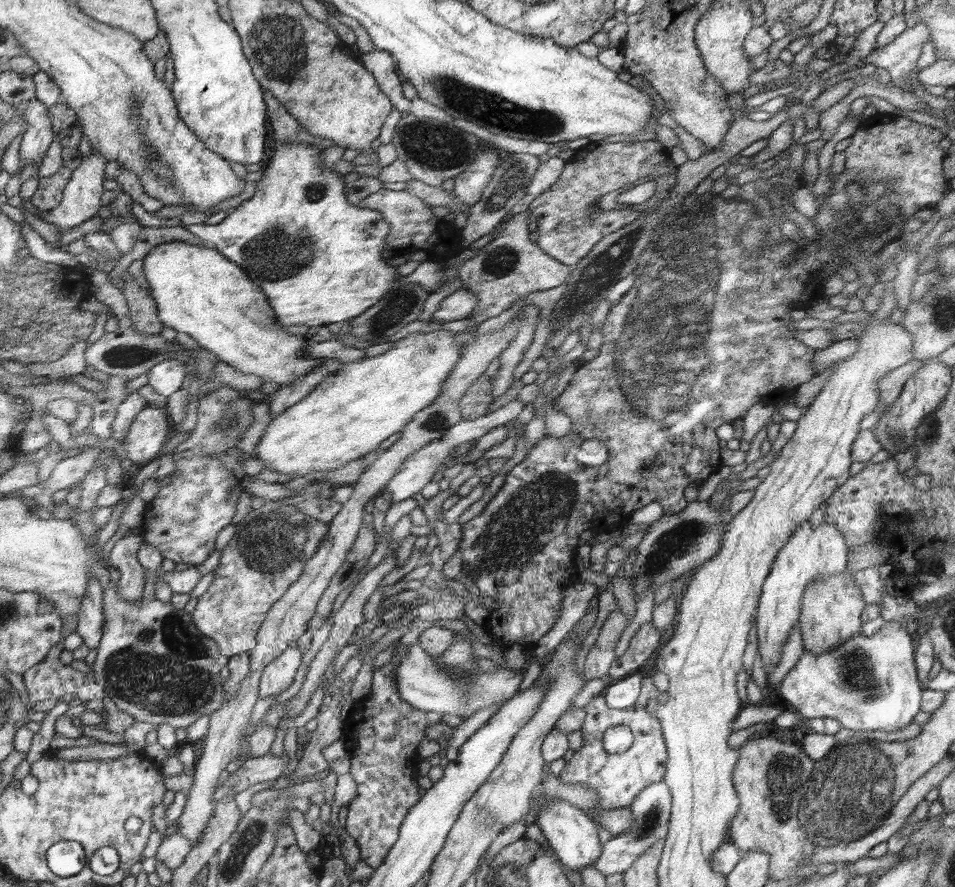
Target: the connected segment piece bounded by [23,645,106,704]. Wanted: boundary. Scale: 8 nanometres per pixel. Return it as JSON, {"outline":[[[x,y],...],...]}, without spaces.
{"outline":[[[55,645],[42,663],[24,672],[23,677],[26,692],[28,693],[28,704],[48,700],[48,698],[58,699],[62,697],[62,694],[77,695],[80,697],[80,701],[85,701],[86,703],[89,700],[103,700],[106,697],[106,692],[96,681],[93,671],[82,672],[60,661],[60,654],[62,654],[63,649],[60,645]]]}

